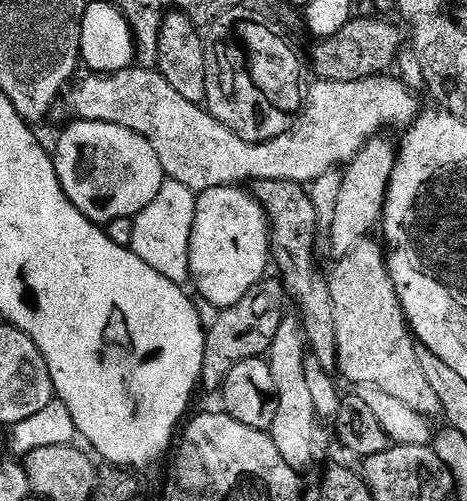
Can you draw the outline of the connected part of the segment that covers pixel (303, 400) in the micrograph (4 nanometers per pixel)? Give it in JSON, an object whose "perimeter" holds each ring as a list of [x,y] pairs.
{"perimeter":[[[284,317],[269,351],[273,381],[277,384],[277,396],[279,397],[277,417],[269,433],[274,443],[277,444],[281,456],[284,456],[285,462],[298,474],[304,473],[304,468],[313,460],[317,425],[319,425],[313,402],[315,390],[307,383],[307,362],[303,359],[303,350],[305,354],[302,321],[298,317]]]}

